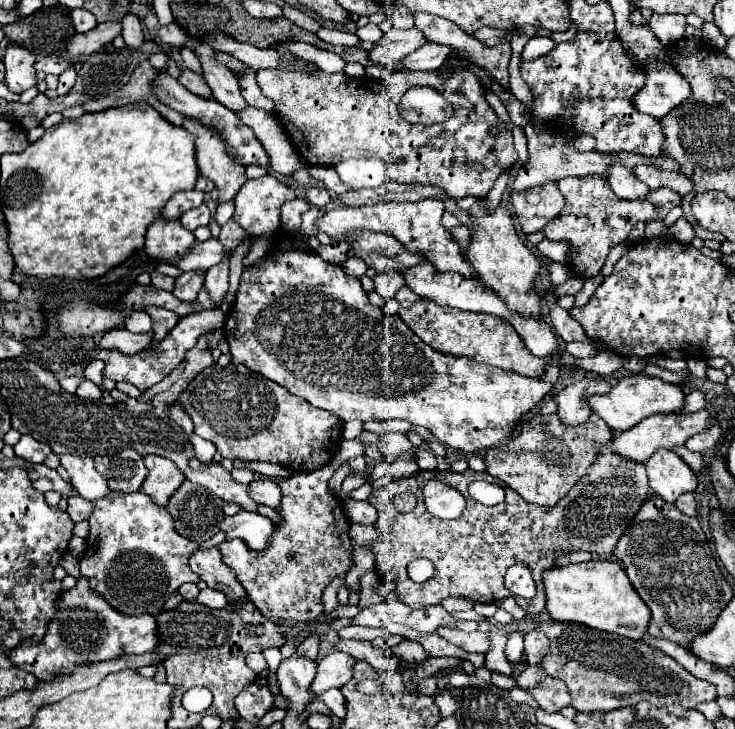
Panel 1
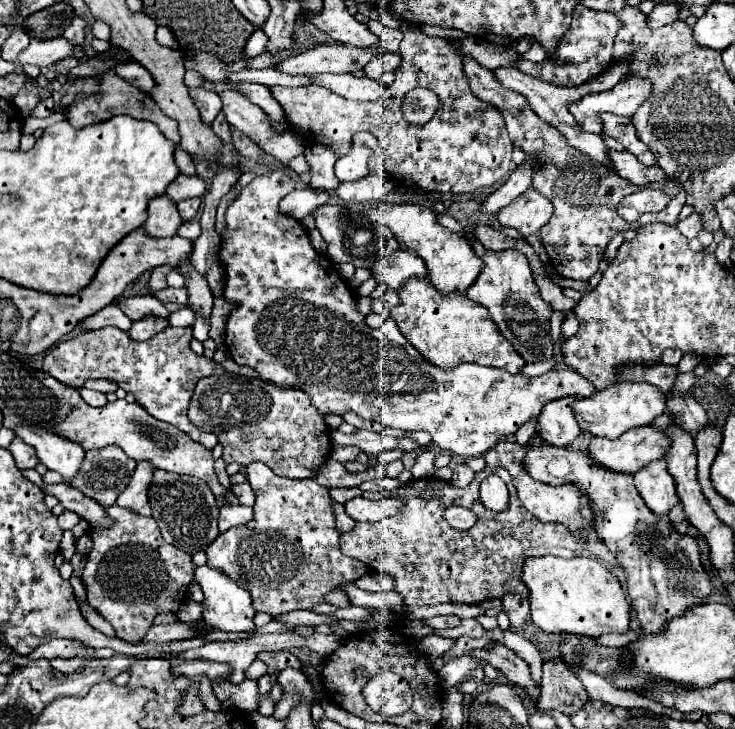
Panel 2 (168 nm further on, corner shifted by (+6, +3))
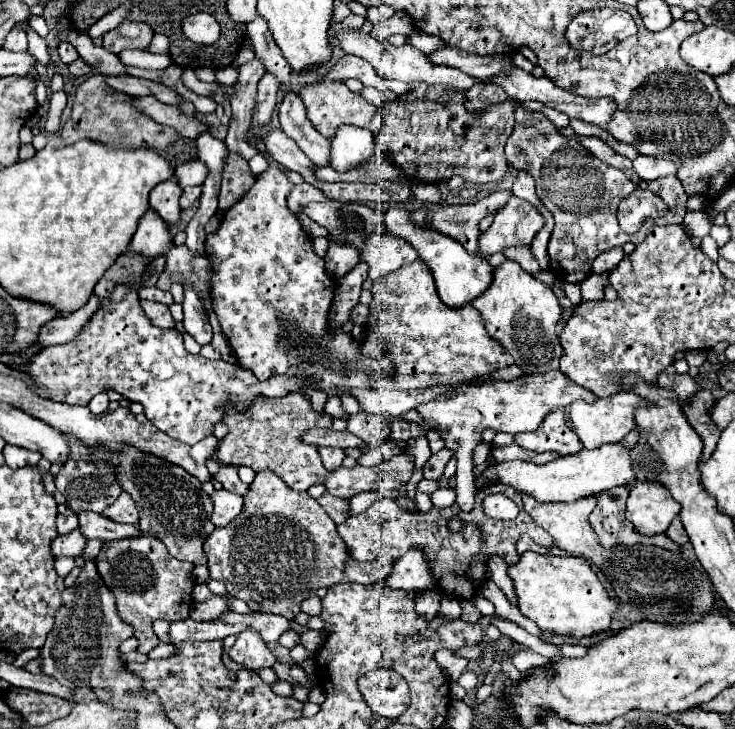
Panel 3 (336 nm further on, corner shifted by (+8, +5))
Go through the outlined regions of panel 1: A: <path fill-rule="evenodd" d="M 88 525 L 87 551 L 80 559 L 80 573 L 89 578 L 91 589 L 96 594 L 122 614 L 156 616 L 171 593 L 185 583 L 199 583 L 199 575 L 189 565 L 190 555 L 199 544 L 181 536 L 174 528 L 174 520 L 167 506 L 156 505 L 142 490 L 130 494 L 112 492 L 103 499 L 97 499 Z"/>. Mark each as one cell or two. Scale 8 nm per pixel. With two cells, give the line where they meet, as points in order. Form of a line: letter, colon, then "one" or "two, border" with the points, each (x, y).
A: one

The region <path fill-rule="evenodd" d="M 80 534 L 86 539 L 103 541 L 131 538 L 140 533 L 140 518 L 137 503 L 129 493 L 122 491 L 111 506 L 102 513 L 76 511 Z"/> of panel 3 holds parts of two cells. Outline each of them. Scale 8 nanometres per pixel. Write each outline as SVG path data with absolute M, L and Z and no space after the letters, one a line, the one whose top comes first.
M122 491L117 500L102 512L106 518L112 518L114 522L132 524L138 526L140 522L137 503L129 493Z
M87 510L76 511L76 514L79 519L80 534L88 540L117 540L131 538L140 533L140 527L114 522L112 518L106 518L103 513Z

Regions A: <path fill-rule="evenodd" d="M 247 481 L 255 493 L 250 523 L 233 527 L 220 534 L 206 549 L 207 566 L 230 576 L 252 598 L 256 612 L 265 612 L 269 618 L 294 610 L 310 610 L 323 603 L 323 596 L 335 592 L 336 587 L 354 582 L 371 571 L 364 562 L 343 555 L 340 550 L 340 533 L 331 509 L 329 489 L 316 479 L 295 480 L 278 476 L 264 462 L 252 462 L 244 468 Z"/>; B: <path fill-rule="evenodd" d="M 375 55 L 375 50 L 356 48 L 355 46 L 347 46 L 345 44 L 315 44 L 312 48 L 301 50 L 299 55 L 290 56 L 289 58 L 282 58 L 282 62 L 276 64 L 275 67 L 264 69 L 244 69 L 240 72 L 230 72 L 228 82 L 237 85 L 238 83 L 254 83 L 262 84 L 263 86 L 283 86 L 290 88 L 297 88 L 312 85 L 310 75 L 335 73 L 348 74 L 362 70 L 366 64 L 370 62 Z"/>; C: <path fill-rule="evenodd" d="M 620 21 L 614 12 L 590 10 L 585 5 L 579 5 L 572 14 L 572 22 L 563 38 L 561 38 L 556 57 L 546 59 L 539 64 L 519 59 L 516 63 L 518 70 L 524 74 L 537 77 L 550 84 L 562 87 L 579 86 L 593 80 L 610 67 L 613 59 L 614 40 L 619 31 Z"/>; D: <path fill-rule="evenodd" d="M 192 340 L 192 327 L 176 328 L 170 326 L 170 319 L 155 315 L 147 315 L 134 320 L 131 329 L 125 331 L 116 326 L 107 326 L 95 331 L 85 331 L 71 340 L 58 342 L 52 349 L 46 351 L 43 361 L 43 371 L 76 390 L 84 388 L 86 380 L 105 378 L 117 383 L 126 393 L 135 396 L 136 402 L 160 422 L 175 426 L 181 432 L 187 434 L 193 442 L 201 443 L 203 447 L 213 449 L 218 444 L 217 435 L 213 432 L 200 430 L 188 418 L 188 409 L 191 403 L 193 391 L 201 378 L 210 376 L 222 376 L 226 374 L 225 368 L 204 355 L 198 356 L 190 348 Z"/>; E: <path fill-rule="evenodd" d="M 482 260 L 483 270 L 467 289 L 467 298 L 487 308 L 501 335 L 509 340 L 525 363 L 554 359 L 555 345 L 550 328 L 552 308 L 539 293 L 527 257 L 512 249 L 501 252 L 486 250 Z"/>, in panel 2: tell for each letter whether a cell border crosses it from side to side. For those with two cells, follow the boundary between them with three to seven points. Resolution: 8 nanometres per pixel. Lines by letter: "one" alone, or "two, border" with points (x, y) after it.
A: one
B: two, border (273, 67), (282, 72), (306, 74), (308, 76)
C: one
D: two, border (169, 325), (151, 337), (140, 341), (133, 339), (128, 334), (128, 331)
E: one

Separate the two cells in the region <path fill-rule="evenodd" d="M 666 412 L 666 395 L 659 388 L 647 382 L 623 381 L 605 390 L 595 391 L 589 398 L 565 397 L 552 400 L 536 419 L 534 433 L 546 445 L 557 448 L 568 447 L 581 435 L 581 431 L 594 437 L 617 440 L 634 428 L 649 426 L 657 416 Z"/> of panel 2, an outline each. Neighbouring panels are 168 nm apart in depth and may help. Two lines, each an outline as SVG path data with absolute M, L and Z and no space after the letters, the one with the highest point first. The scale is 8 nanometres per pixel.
M630 381L612 384L605 390L595 391L589 398L577 398L572 408L582 432L608 440L617 440L634 428L649 426L657 416L667 412L666 395L659 388L647 382Z
M576 397L552 400L536 419L534 433L546 445L557 448L568 447L581 435L581 429L575 419L573 404Z

